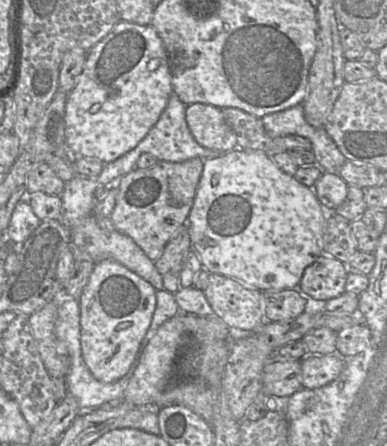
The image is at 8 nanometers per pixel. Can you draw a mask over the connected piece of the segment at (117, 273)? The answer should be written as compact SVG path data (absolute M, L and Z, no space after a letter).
M113 259L95 263L78 300L81 354L97 380L113 383L128 372L151 324L156 291L149 282Z

